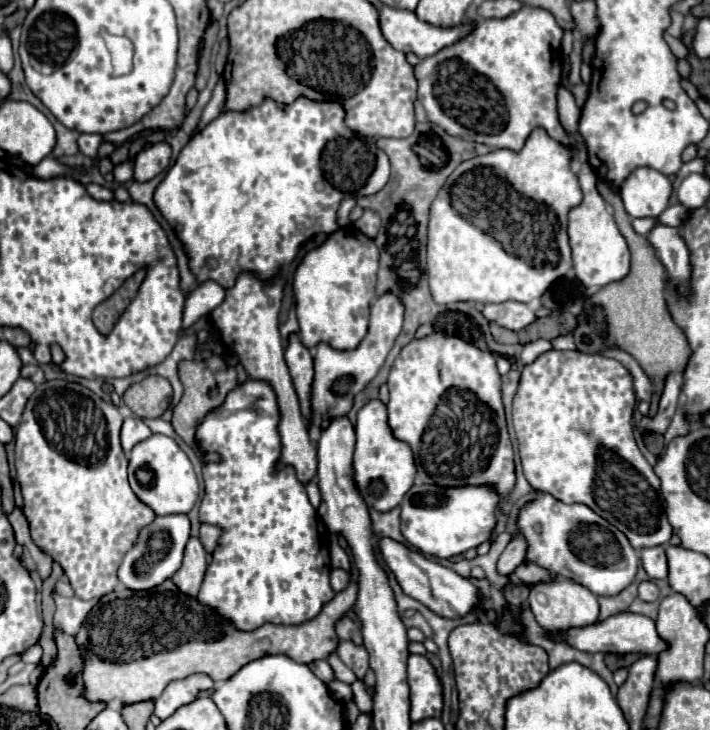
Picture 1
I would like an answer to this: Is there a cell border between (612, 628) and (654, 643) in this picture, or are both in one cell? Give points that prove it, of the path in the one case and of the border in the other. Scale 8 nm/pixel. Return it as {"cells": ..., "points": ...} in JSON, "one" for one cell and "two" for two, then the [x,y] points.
{"cells":"one","points":[[637,625]]}

